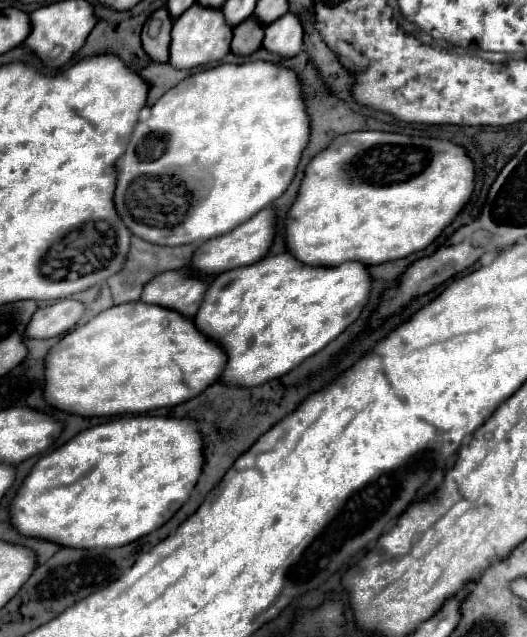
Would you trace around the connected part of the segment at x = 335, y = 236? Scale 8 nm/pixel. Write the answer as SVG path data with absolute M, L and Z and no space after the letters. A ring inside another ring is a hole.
M351 132L337 136L323 152L319 152L305 168L305 176L299 186L299 194L293 202L293 206L287 212L285 220L285 246L291 256L299 256L303 264L323 264L325 268L343 264L347 260L359 260L361 264L375 266L383 262L391 262L397 258L405 258L413 252L425 250L433 240L439 238L439 234L453 222L453 218L461 212L461 208L467 204L467 200L473 194L473 178L475 178L475 168L471 158L461 146L455 146L445 140L437 138L419 138L419 136L403 136L403 134L389 134L389 132Z

